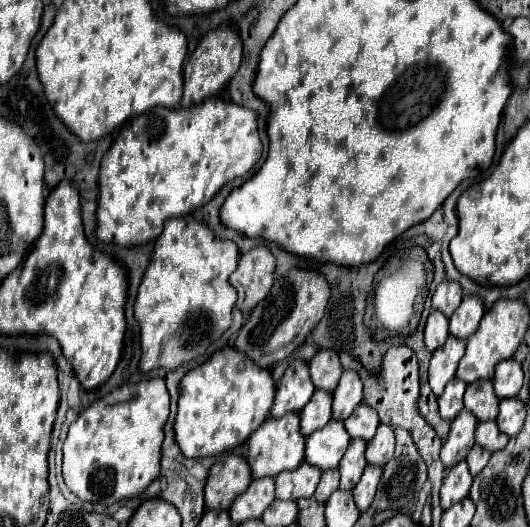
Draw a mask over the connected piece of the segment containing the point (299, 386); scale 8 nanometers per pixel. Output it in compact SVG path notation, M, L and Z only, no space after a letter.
M292 360L278 384L276 402L270 416L282 418L288 412L300 412L314 394L314 384L310 382L310 370L304 360Z

